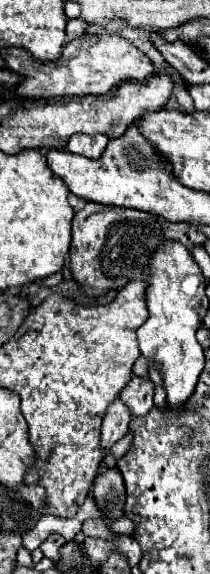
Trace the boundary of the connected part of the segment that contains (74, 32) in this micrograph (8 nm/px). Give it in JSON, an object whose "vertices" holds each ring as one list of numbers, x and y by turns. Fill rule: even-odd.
{"vertices":[[80,17,78,19,70,19,68,25,66,25,66,39,72,41,72,39,82,37,86,33,86,27,88,25,84,25,84,21,80,21]]}

